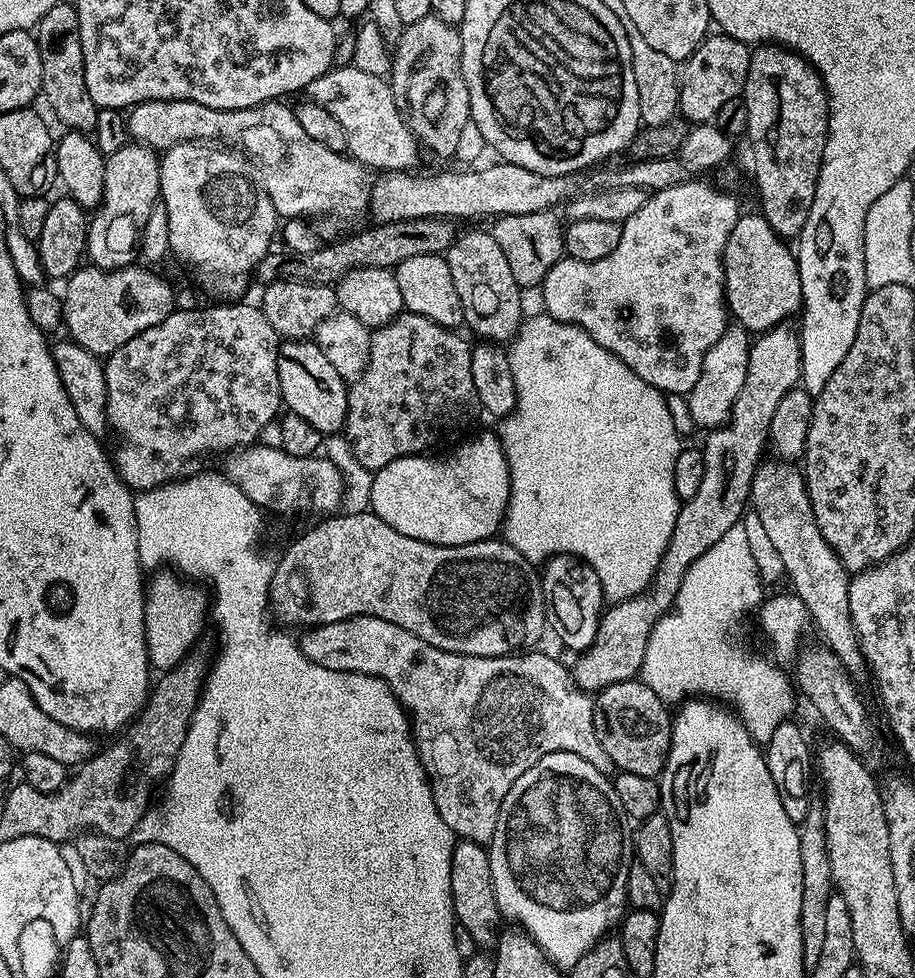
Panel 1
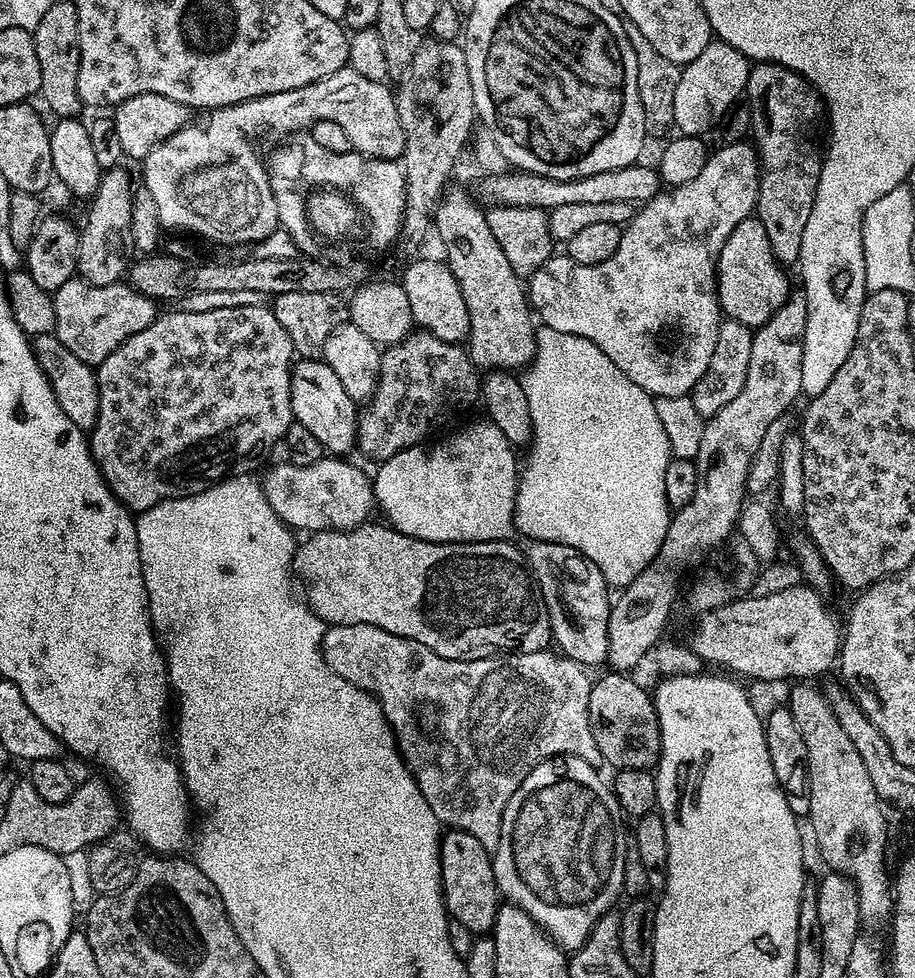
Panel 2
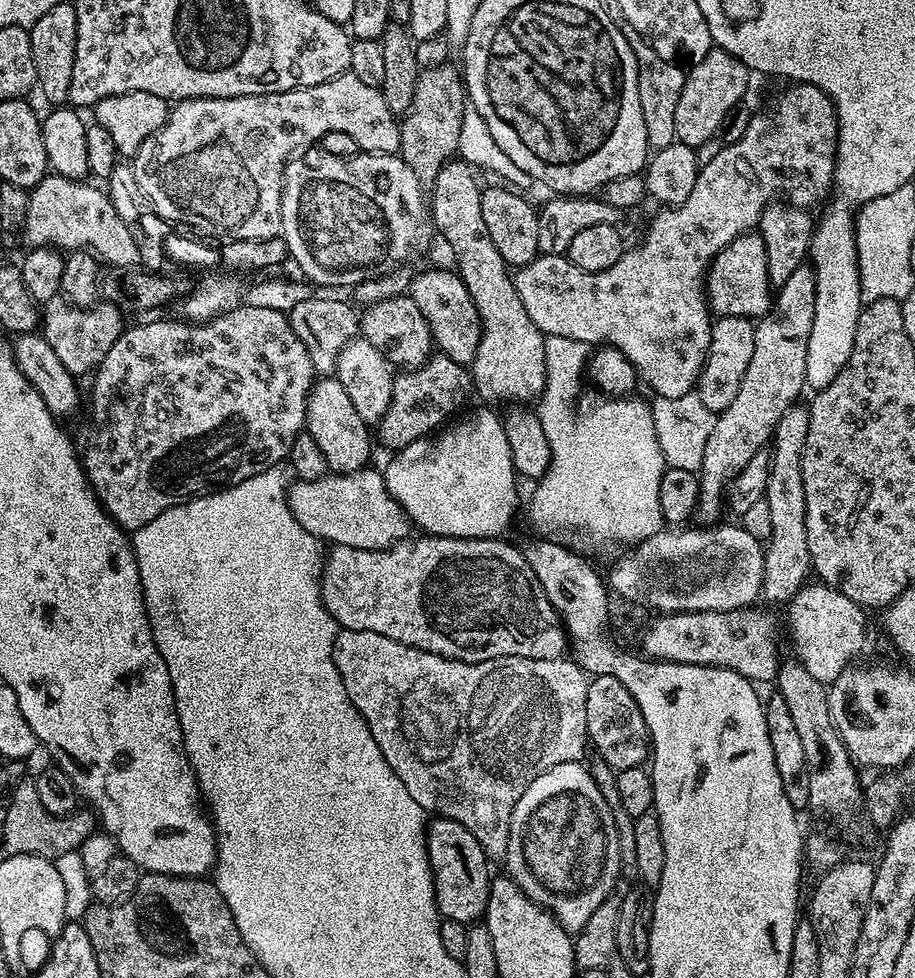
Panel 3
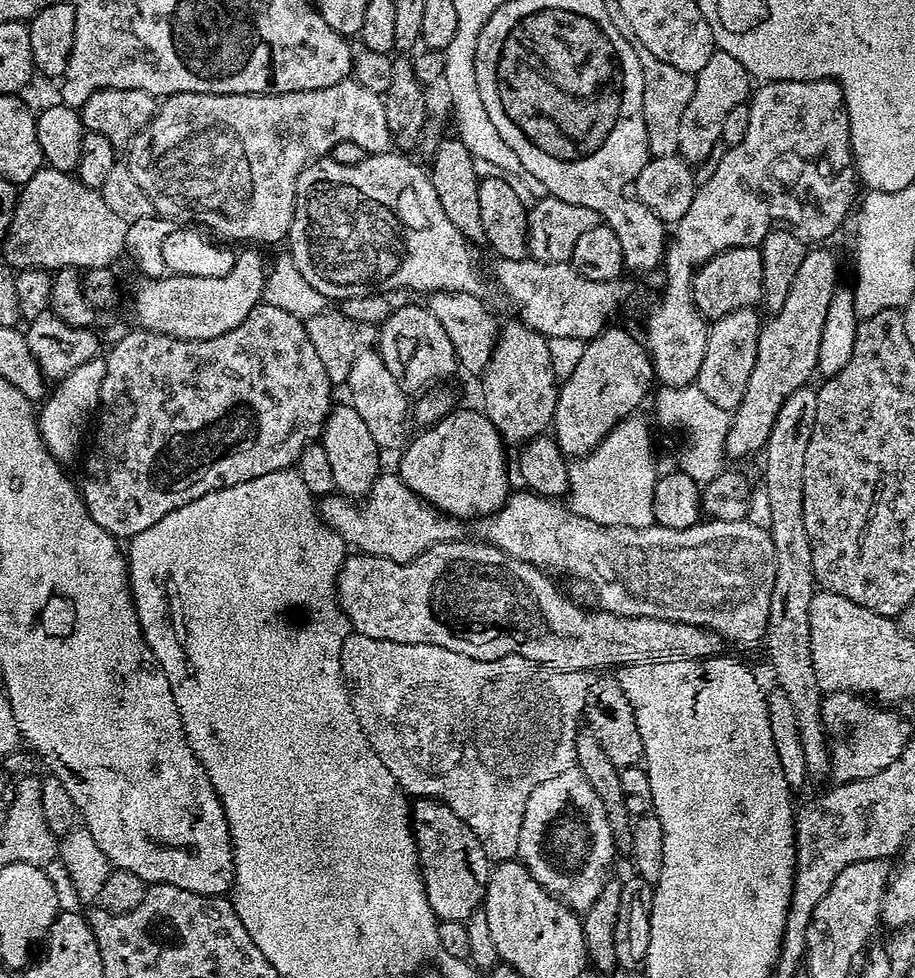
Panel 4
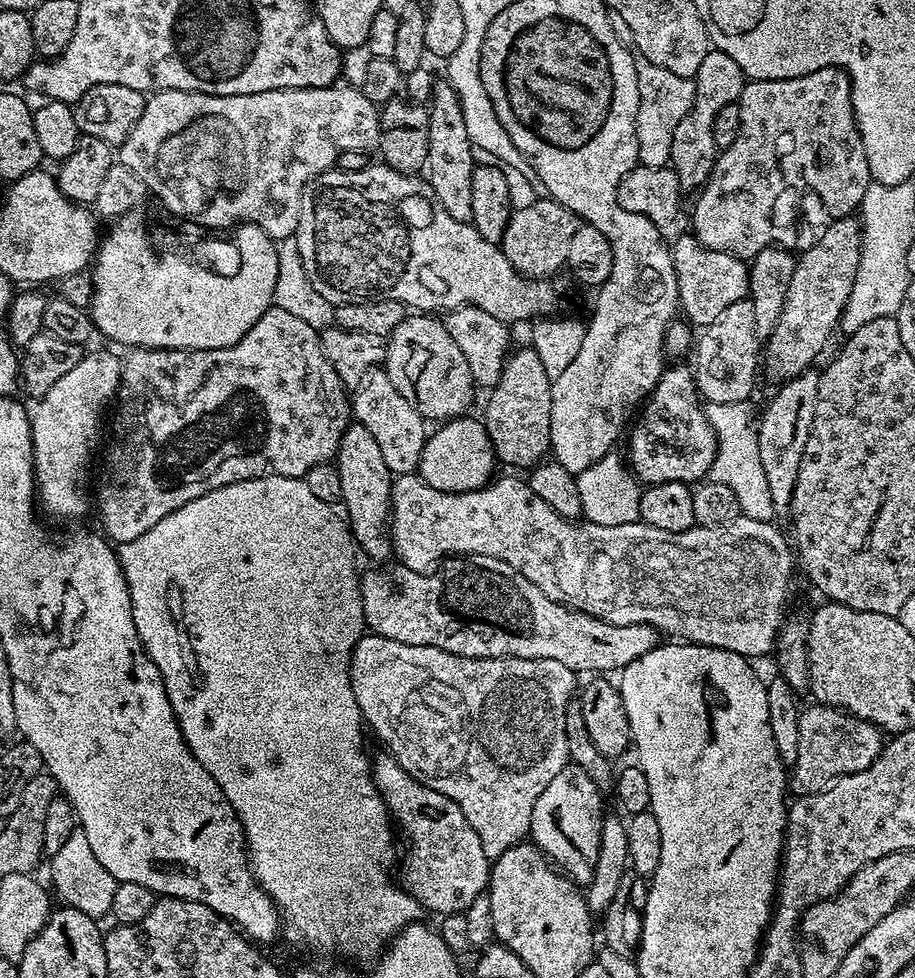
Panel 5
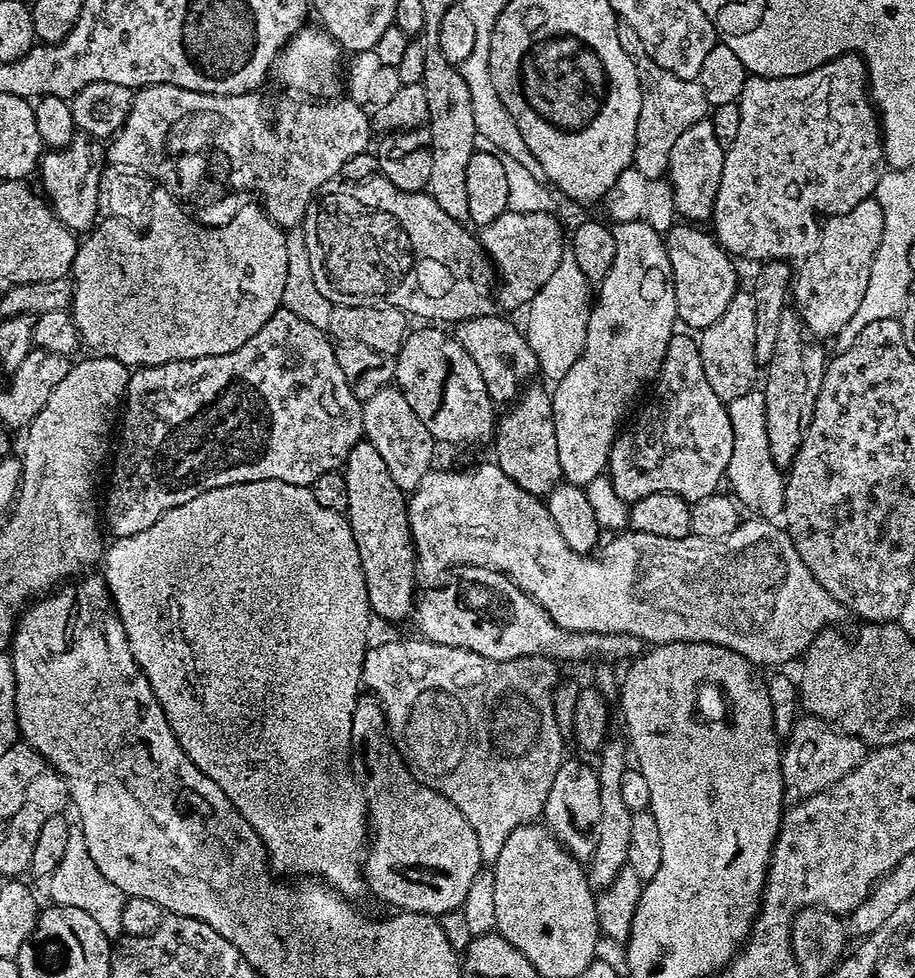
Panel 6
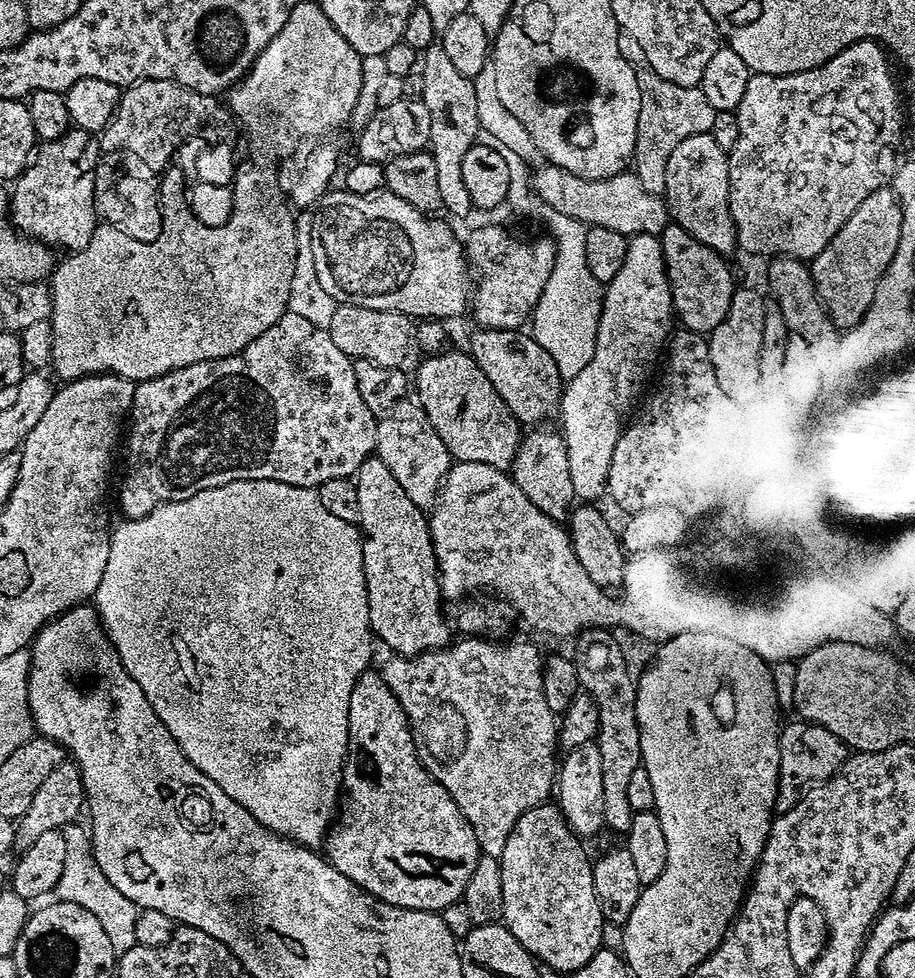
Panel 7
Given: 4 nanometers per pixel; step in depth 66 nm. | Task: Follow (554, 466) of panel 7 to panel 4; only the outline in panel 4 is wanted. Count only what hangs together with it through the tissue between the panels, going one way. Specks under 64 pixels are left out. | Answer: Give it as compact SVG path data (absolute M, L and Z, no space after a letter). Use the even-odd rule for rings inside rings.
M523 322L515 323L499 329L480 388L484 391L482 411L500 432L504 444L523 446L549 431L556 409L558 373L550 358L549 337L527 328Z

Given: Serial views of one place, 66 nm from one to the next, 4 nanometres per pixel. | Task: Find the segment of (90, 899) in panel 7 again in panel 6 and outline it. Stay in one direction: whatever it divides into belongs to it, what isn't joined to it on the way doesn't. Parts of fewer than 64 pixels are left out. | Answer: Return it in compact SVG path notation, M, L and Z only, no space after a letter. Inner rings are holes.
M79 824L69 827L65 853L62 854L59 866L49 876L48 883L50 883L50 900L53 903L77 907L78 910L90 914L111 940L119 939L123 935L121 920L126 898L112 882L102 877L101 871L94 865L94 860L86 848L84 831Z

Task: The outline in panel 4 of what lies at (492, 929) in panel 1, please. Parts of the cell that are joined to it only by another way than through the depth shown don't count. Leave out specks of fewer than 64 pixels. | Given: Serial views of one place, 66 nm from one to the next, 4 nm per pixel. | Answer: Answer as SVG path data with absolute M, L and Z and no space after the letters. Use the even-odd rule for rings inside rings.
M417 799L411 805L415 825L416 848L420 851L420 870L424 874L424 889L434 914L440 920L467 922L483 905L488 889L490 861L483 844L441 800Z

